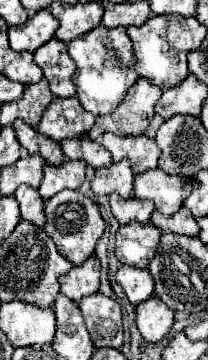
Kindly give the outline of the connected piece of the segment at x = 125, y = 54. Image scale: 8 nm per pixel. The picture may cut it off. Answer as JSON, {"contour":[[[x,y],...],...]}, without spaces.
{"contour":[[[99,25],[97,29],[73,39],[67,45],[67,51],[77,67],[73,73],[73,83],[77,87],[77,99],[81,107],[93,115],[111,113],[125,99],[127,89],[139,77],[139,73],[135,71],[133,43],[125,27],[109,29],[105,25]]]}

